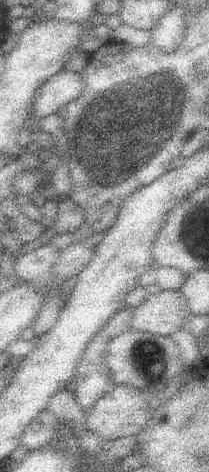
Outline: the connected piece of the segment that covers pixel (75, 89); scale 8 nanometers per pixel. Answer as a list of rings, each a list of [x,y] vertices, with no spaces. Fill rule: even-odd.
[[[62,70],[51,77],[30,105],[30,123],[36,123],[51,113],[62,114],[70,102],[84,93],[82,73]]]

